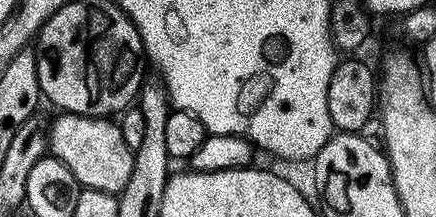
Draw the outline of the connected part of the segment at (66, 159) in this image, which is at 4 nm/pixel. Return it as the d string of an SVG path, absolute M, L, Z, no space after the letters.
M59 113L56 116L49 123L49 151L69 168L73 177L77 177L80 188L112 193L125 189L133 170L136 152L131 151L129 145L125 145L125 137L121 137L118 122L97 115Z

